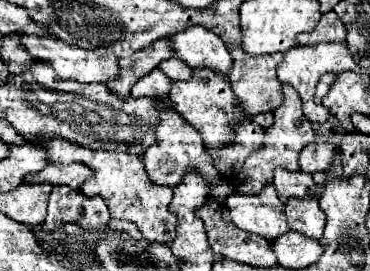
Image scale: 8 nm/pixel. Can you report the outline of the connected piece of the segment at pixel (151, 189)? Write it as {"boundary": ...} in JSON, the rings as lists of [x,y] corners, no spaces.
{"boundary":[[[48,138],[40,140],[48,150],[50,162],[60,162],[60,164],[70,164],[70,162],[84,162],[88,164],[94,174],[80,186],[80,190],[86,196],[102,196],[110,208],[110,216],[116,220],[132,222],[138,226],[140,234],[148,242],[164,242],[172,244],[172,238],[176,238],[176,214],[168,210],[168,204],[172,200],[172,190],[166,186],[152,184],[150,178],[146,176],[144,164],[138,156],[126,154],[126,152],[116,152],[116,150],[92,150],[78,146],[74,142],[68,142],[64,138]]]}

